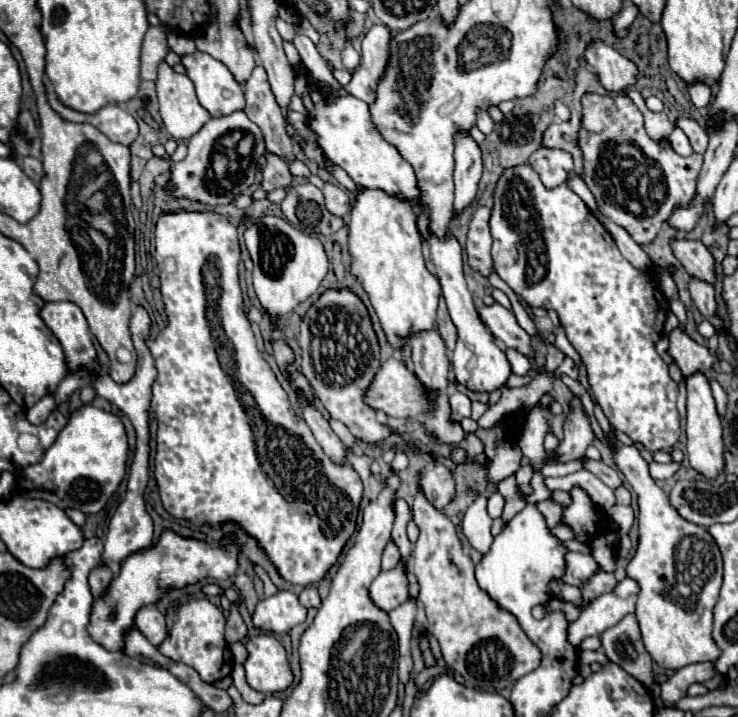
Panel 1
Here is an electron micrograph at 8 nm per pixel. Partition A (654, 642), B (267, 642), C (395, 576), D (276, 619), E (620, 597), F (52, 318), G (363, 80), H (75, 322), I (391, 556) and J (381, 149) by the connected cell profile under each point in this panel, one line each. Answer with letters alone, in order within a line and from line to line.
A
B
C
D
E
F H
G
I
J

